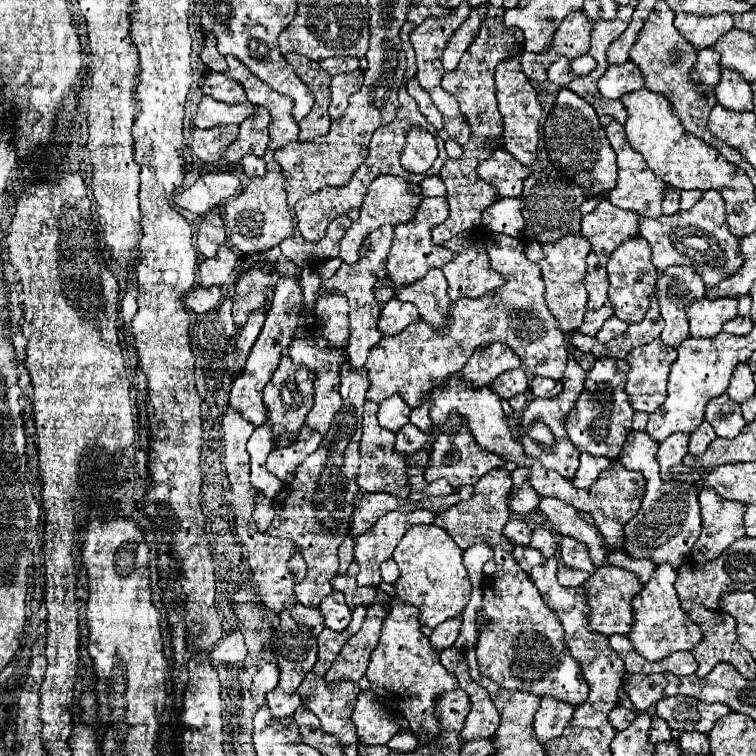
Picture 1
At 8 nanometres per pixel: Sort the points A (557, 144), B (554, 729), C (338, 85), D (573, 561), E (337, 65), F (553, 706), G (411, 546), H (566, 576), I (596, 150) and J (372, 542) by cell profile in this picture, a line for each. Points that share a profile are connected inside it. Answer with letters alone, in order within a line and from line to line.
A I
B F
C
D
E
G
H
J

